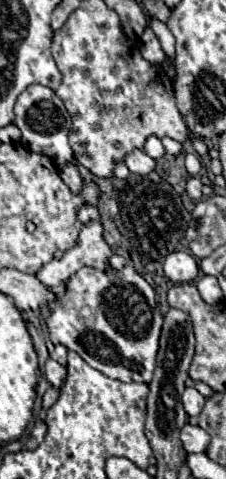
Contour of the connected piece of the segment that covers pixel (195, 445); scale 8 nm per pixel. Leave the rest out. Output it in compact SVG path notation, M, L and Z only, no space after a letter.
M186 424L182 428L180 440L182 440L186 452L204 452L210 444L208 432L204 432L200 426L192 426L192 424Z

